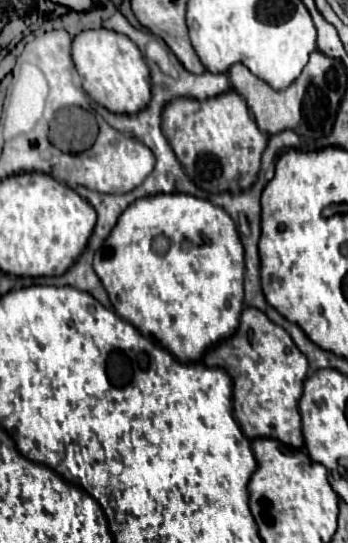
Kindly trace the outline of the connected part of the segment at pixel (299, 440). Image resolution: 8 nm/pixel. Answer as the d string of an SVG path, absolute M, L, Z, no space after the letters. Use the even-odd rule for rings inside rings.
M246 307L234 337L222 341L204 355L208 367L224 369L234 381L234 415L248 439L270 437L288 447L304 445L298 401L308 377L308 361L292 337L274 325L262 311Z

